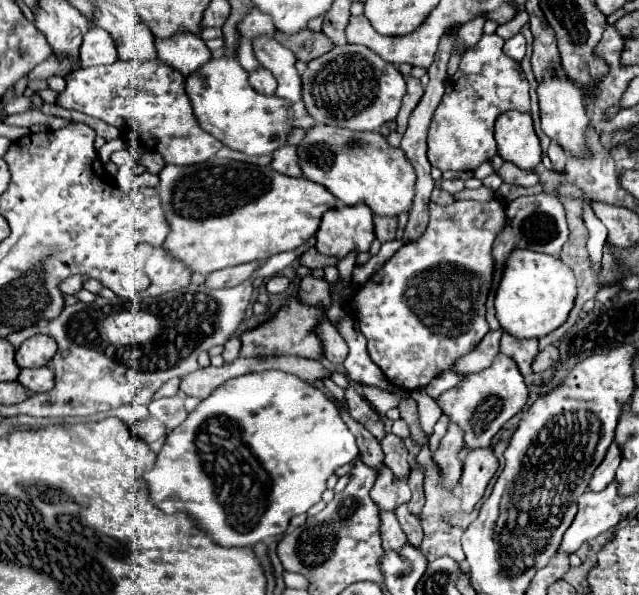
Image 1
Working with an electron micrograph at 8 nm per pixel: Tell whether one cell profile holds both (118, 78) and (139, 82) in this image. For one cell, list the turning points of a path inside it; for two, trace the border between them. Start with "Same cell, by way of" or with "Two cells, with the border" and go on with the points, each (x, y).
Same cell, by way of (125, 73)

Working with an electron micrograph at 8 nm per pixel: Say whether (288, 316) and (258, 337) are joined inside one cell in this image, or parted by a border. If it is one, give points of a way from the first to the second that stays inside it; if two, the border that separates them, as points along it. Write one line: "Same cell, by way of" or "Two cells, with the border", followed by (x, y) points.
Same cell, by way of (272, 328)

